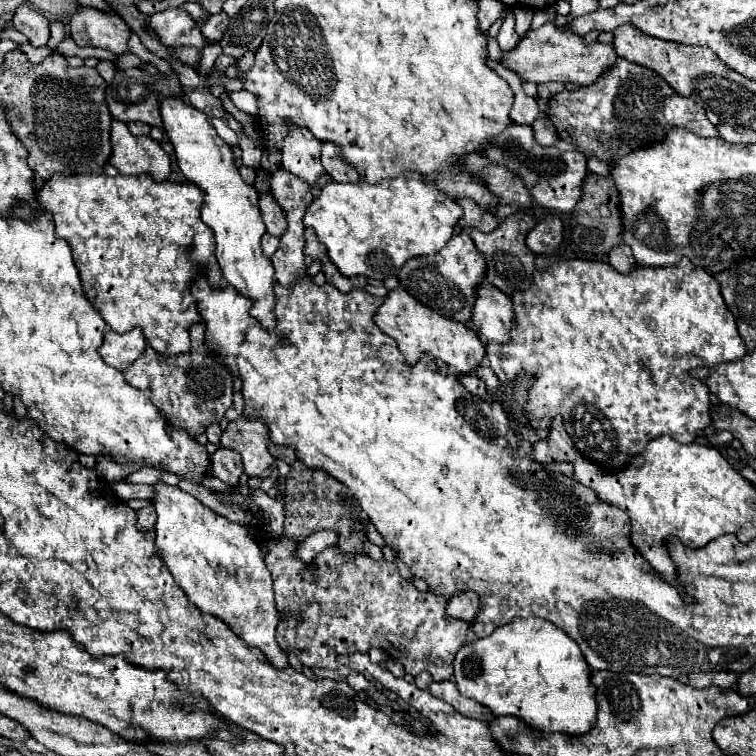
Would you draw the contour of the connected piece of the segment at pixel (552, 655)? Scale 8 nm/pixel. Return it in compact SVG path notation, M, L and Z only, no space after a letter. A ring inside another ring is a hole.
M515 618L511 624L497 628L491 636L475 644L461 646L453 660L453 676L459 692L475 702L487 706L495 716L515 716L539 732L563 732L569 736L583 736L595 726L597 704L595 686L591 684L591 670L575 644L561 628L543 618Z

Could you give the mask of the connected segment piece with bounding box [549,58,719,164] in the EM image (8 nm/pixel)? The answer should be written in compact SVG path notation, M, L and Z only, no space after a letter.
M619 58L617 64L591 86L555 94L549 112L561 140L577 146L587 158L595 156L597 160L611 164L623 158L623 154L651 146L651 142L661 142L667 136L667 130L675 126L683 126L701 136L719 136L717 128L705 116L705 108L697 106L691 98L679 96L653 70L623 58Z

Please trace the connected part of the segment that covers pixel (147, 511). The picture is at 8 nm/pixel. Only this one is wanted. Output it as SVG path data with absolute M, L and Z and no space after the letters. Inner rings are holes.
M149 504L149 506L145 506L145 508L141 508L141 510L137 510L137 516L139 516L139 528L141 530L151 530L153 526L155 526L155 508Z

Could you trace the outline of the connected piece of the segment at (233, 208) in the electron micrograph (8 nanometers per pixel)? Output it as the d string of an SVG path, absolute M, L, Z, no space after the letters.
M163 98L161 116L165 134L169 136L177 166L183 176L199 186L205 194L201 220L213 230L215 234L215 258L223 272L223 278L229 286L233 286L239 294L253 300L251 318L255 318L265 330L275 328L275 268L271 258L267 258L261 250L261 236L265 234L265 224L261 220L261 212L257 206L259 194L253 186L245 184L233 164L233 150L225 144L215 128L209 124L209 118L199 112L197 108L185 104L179 98Z

